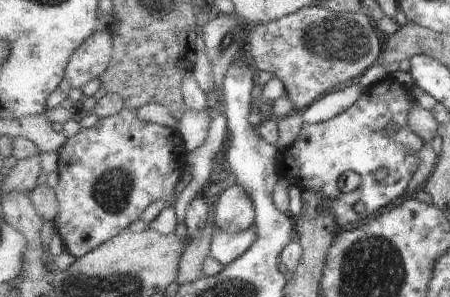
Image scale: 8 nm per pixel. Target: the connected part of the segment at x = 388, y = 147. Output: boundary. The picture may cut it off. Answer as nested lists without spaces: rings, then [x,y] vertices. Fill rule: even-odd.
[[[387,77],[366,88],[363,97],[343,115],[319,124],[304,123],[299,137],[280,153],[281,179],[288,180],[302,191],[325,195],[329,203],[324,209],[333,209],[341,228],[359,221],[364,223],[375,211],[396,205],[406,197],[409,185],[419,171],[419,153],[426,144],[409,125],[411,109],[415,105],[411,95],[405,84]],[[391,125],[397,127],[393,137],[387,135]],[[347,171],[355,171],[362,178],[354,192],[345,193],[339,185]]]

